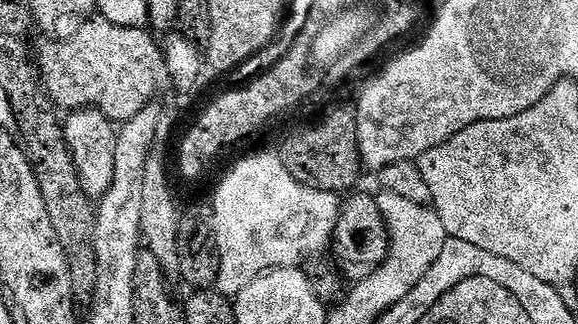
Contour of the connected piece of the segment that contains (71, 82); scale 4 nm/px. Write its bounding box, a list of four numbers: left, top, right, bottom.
[40,17,164,125]

